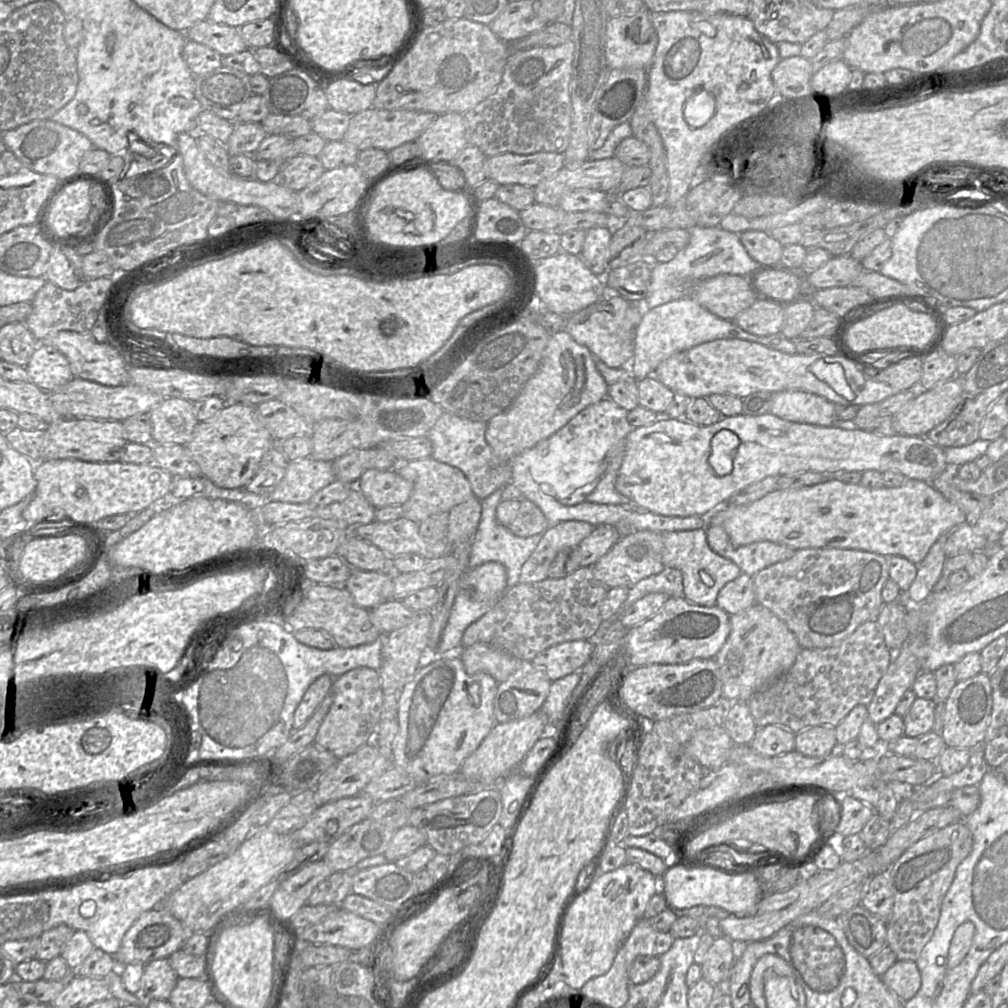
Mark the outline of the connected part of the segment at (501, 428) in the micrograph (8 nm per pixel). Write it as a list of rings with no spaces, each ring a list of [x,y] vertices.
[[[559,331],[555,333],[550,333],[550,339],[549,342],[544,350],[543,357],[541,359],[540,365],[538,367],[538,370],[536,373],[525,383],[523,388],[521,389],[518,396],[515,398],[511,406],[505,410],[504,412],[492,417],[487,423],[486,423],[486,432],[485,432],[485,439],[489,446],[492,448],[494,455],[498,459],[500,463],[510,463],[512,468],[512,460],[523,451],[532,448],[539,442],[549,438],[551,435],[553,435],[555,432],[560,430],[562,427],[564,427],[574,416],[576,416],[580,411],[588,407],[589,405],[595,404],[602,399],[607,397],[608,394],[608,384],[606,383],[605,379],[602,377],[602,375],[599,373],[599,371],[596,368],[595,362],[594,362],[594,355],[591,353],[591,351],[583,346],[578,344],[572,337],[569,335],[566,331]]]

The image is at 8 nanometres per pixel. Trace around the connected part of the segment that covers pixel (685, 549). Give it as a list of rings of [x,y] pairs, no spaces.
[[[704,528],[664,531],[660,533],[660,536],[663,542],[662,563],[665,567],[677,568],[681,571],[684,597],[694,604],[716,605],[717,595],[721,588],[742,573],[733,561],[720,556],[710,548]]]

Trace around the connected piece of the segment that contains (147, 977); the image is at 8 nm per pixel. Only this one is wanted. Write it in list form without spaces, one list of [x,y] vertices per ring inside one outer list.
[[[169,959],[151,961],[145,965],[140,995],[146,1000],[168,1000],[179,977]]]

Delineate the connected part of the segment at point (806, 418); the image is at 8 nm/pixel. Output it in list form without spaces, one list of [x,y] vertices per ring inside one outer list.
[[[798,390],[772,393],[769,413],[794,423],[823,427],[838,424],[835,404],[821,396]]]

